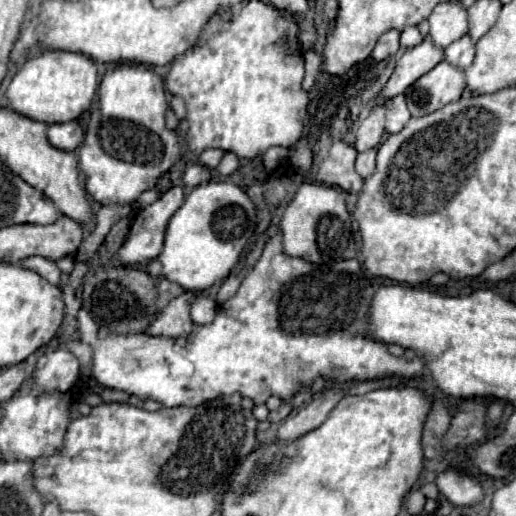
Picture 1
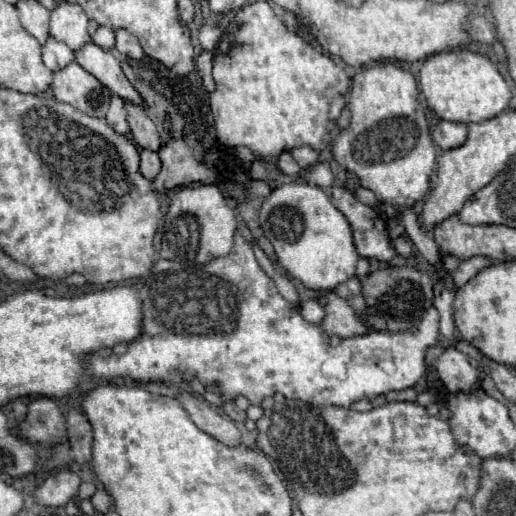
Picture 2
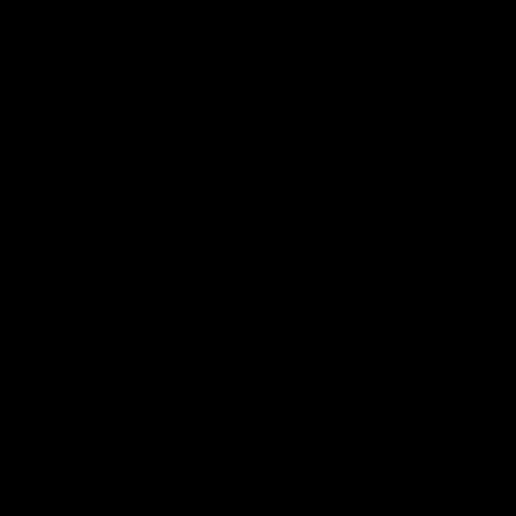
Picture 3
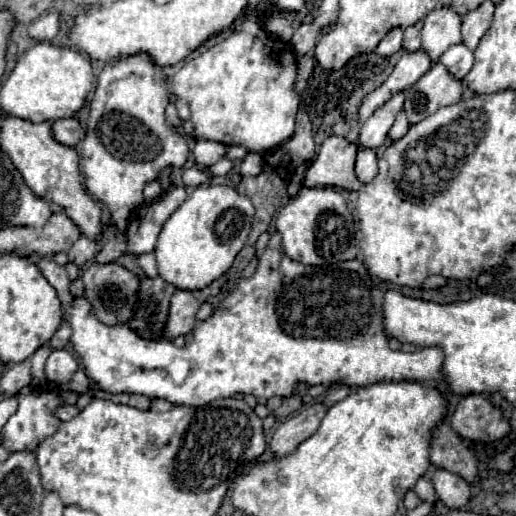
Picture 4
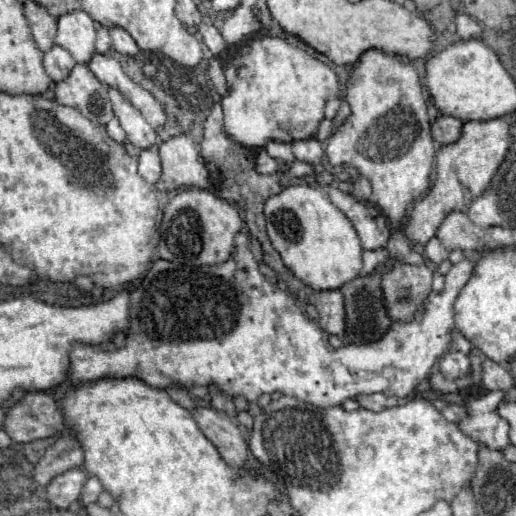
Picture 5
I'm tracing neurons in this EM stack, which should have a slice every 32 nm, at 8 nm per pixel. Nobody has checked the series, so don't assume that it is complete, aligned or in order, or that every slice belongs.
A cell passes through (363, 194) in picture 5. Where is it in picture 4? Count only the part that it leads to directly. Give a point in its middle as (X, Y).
(151, 191)

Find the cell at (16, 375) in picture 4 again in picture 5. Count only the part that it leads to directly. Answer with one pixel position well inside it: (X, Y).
(495, 378)

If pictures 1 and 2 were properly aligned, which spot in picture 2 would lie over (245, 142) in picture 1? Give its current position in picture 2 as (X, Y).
(270, 142)

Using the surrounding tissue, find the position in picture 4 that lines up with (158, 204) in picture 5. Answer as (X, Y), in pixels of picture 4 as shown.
(357, 204)

